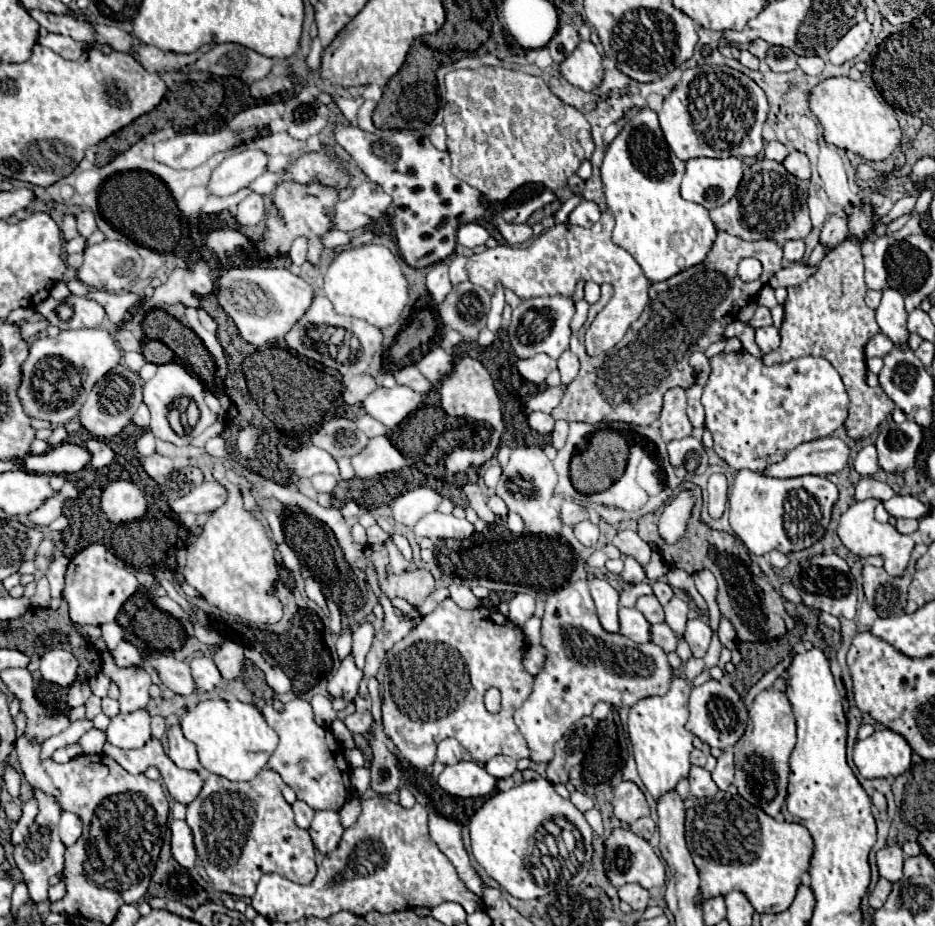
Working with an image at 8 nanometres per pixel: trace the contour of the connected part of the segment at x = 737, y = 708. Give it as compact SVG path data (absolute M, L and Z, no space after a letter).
M710 679L708 683L704 683L700 687L694 687L692 693L690 693L688 709L690 709L690 719L686 723L686 729L692 731L698 739L708 743L710 747L718 747L722 751L730 749L730 747L734 747L734 743L746 731L748 707L742 701L742 697L736 693L736 689L728 683Z

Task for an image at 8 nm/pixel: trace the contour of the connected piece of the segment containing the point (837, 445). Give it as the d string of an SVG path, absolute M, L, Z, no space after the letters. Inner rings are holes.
M824 437L798 445L784 461L768 465L772 477L802 477L802 475L832 475L840 473L850 459L850 447L838 437Z

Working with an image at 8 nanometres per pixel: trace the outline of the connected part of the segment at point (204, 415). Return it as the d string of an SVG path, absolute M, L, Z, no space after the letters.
M172 361L172 363L166 363L166 365L158 365L158 373L156 373L150 381L144 383L144 403L148 405L148 409L150 409L150 413L152 413L150 431L152 431L158 439L170 441L170 443L178 445L178 435L172 431L172 427L170 427L170 423L168 423L168 411L170 411L172 401L178 399L178 397L184 397L184 395L190 397L190 399L194 399L196 405L198 405L198 409L200 409L200 421L198 421L198 425L196 425L196 435L200 435L206 427L210 427L212 423L216 423L216 415L214 415L214 413L206 407L206 403L204 403L204 385L200 383L200 379L194 377L194 375L190 375L188 369L184 369L180 363L174 363L174 361Z

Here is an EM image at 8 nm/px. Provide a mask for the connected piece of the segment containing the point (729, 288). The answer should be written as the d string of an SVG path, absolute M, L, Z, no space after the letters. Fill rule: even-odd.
M718 231L718 237L716 237L708 257L700 265L694 265L694 267L690 267L690 269L686 269L686 271L682 271L682 273L678 273L666 281L650 285L650 303L640 317L640 321L644 321L644 323L638 329L630 327L630 333L628 333L628 335L642 335L642 351L634 341L632 343L624 341L624 343L618 343L614 347L614 351L608 351L606 357L604 355L590 357L584 351L584 333L582 333L584 329L580 329L578 333L572 335L570 349L578 355L582 369L576 375L576 379L568 385L560 405L552 411L552 417L554 419L566 419L566 421L586 421L586 423L624 421L624 423L636 423L636 425L652 425L662 411L662 399L670 387L688 389L696 383L698 373L688 365L688 357L690 357L692 349L706 351L714 341L718 341L722 337L724 327L738 317L738 311L746 303L752 303L756 299L758 291L780 269L782 269L782 245L778 241L774 241L774 239L744 241L740 237L728 235L726 231ZM744 257L754 257L764 267L764 273L754 283L742 283L736 275L736 267ZM646 319L652 319L652 333L646 331Z

